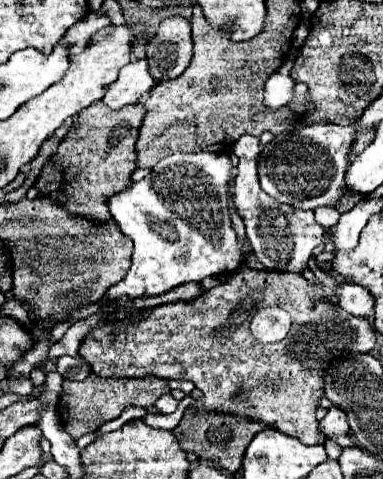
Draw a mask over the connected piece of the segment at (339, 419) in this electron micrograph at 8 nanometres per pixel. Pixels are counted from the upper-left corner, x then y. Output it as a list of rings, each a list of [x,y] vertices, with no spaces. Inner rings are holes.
[[[330,406],[328,408],[328,414],[324,416],[324,420],[320,420],[320,430],[326,434],[326,438],[338,442],[340,446],[350,446],[354,442],[350,442],[350,426],[346,422],[346,414],[344,410],[336,408],[336,406]]]

